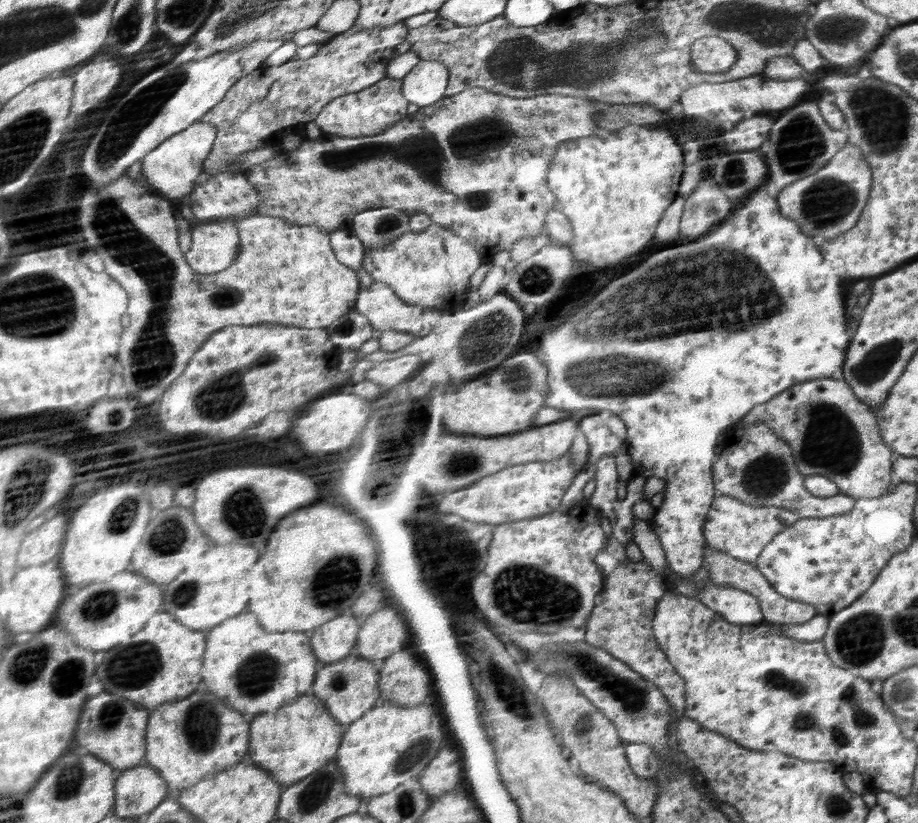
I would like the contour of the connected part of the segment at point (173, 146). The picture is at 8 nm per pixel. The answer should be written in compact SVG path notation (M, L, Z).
M196 121L187 131L180 132L162 143L143 160L142 175L148 185L166 198L184 198L194 192L204 166L216 146L219 137L218 125L212 121Z

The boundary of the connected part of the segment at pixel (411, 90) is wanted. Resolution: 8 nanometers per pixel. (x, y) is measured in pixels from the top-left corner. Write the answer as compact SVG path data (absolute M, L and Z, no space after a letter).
M420 60L406 76L402 77L402 91L408 101L422 110L431 109L431 104L446 96L449 69L443 62Z

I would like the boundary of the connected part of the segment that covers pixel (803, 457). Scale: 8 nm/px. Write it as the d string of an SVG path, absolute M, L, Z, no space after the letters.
M824 377L795 384L787 391L780 392L774 399L768 400L768 403L759 404L759 406L752 408L748 415L736 420L736 423L732 424L732 428L728 428L724 434L728 437L731 432L738 430L738 427L746 427L746 425L752 425L758 421L770 425L776 435L791 445L795 463L798 465L799 472L803 473L804 478L813 475L827 477L828 480L834 481L838 485L839 493L855 499L884 497L891 492L893 484L896 484L893 483L892 478L894 475L893 451L890 445L884 444L879 420L870 406L856 397L851 385L844 379Z

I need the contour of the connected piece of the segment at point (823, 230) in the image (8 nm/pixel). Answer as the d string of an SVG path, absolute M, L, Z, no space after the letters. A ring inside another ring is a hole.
M847 143L848 148L834 156L831 162L818 172L792 183L779 193L780 212L795 220L808 236L816 236L820 246L824 241L854 228L860 214L870 198L872 169L862 157L862 151L856 145Z

